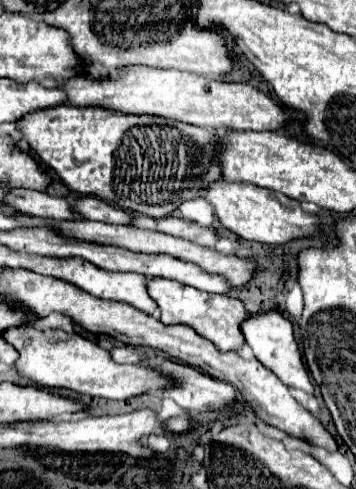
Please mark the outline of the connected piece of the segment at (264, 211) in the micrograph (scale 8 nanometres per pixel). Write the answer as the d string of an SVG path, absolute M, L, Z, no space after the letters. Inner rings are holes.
M218 179L210 183L206 189L202 189L200 195L214 207L214 213L220 225L224 225L226 229L234 231L236 235L248 241L282 245L290 239L316 233L318 219L314 215L302 211L300 205L288 199L286 195L252 185L252 183L230 183L230 181Z

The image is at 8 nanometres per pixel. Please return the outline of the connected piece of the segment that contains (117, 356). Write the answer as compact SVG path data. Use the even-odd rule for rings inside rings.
M114 347L110 351L110 357L116 361L116 363L138 363L140 361L140 353L134 349L134 347Z

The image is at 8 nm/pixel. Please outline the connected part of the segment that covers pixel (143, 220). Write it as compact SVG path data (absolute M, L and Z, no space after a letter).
M134 215L132 221L130 221L130 225L138 227L138 229L162 231L162 233L168 233L168 235L192 241L192 243L202 245L202 247L212 247L216 243L216 235L214 235L212 229L202 227L198 223L192 223L192 221L184 221L184 219L172 217L172 215L160 217L160 219L146 217L146 215Z

